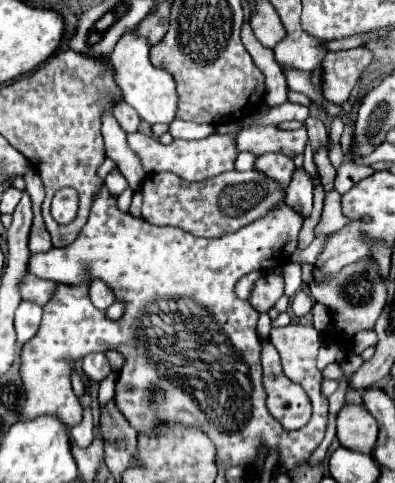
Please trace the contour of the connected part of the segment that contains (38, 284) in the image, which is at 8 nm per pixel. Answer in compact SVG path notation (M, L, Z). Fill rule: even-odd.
M27 274L27 280L23 280L19 290L21 290L23 300L35 300L37 304L45 306L51 300L51 296L55 294L57 284L55 284L55 280L43 280L33 274Z

